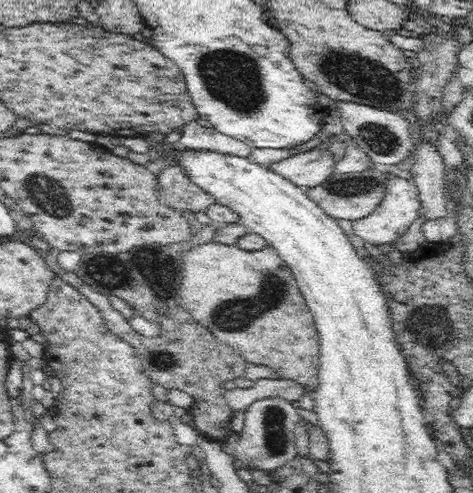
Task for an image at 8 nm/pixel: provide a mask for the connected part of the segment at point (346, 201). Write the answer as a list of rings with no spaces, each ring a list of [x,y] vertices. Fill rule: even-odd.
[[[373,167],[360,173],[343,174],[335,171],[322,184],[306,190],[306,194],[331,217],[355,221],[372,214],[380,206],[390,178],[392,178],[392,174],[378,172]]]

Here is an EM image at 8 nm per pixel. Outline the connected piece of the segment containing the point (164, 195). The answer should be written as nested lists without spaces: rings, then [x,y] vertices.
[[[168,166],[157,176],[158,202],[176,212],[205,212],[217,200],[196,186],[180,168]]]

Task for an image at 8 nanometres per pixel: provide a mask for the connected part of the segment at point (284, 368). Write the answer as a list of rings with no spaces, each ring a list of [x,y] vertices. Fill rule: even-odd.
[[[210,241],[184,250],[179,304],[210,329],[218,341],[232,347],[247,362],[273,368],[279,379],[294,380],[305,386],[309,393],[317,388],[319,336],[315,322],[293,272],[273,246],[268,244],[262,250],[249,251],[238,245]]]

